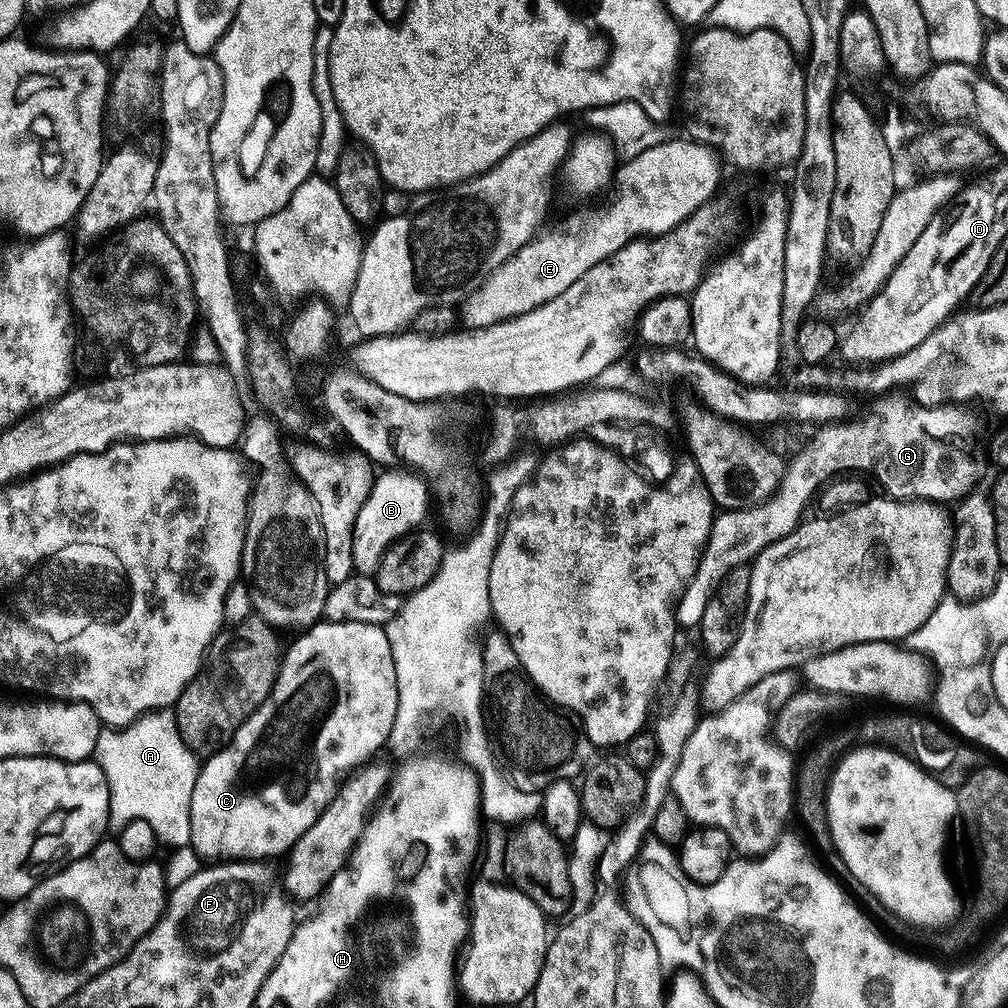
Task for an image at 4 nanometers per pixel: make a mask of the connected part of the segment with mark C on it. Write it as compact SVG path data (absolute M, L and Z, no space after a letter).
M321 619L310 628L305 628L292 645L287 645L280 661L280 669L268 697L238 726L238 730L232 736L232 741L219 752L212 753L201 763L200 773L194 782L194 794L190 800L190 828L192 830L191 851L196 851L204 859L204 862L227 862L229 860L268 860L283 857L291 852L292 847L318 822L322 810L330 806L333 798L339 794L345 780L356 771L363 768L377 755L376 752L384 743L389 743L392 727L394 726L394 714L398 710L398 682L394 670L394 658L390 650L387 631L379 624L367 624L366 622L334 622Z

